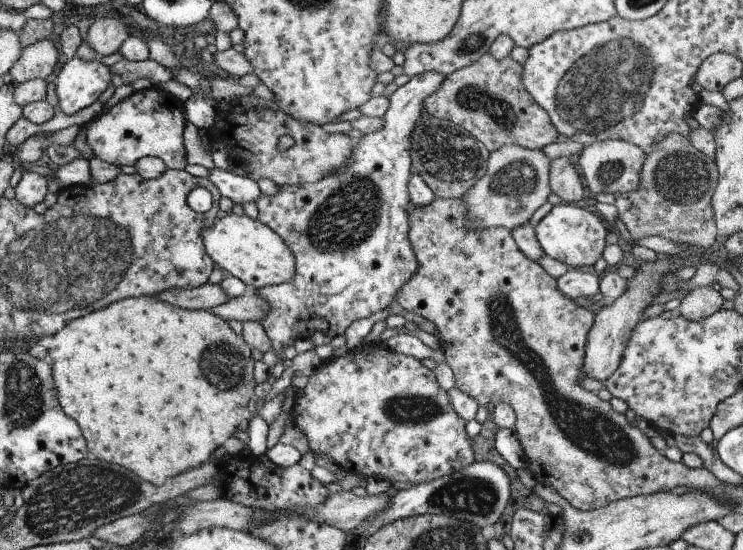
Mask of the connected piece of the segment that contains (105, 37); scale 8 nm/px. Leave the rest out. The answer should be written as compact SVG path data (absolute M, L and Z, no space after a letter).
M96 18L87 30L84 42L97 56L109 56L117 53L119 46L129 36L125 28L126 25L117 18Z

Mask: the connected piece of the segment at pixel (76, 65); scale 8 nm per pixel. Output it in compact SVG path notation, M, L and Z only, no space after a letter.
M74 56L61 65L55 76L55 95L57 108L65 115L72 115L97 101L99 95L110 83L108 66L102 66L97 60L85 62Z

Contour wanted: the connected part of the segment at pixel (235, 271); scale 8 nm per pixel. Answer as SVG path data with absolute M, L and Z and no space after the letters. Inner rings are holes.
M221 213L214 224L200 231L203 249L220 271L239 279L247 289L279 285L293 277L294 261L291 252L267 226L247 216Z

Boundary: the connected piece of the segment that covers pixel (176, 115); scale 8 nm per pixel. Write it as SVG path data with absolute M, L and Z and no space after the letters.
M153 86L147 90L133 91L107 112L92 119L87 122L89 126L85 127L85 140L98 160L119 167L133 167L140 158L152 156L159 158L166 169L181 171L185 167L184 104L168 92Z

